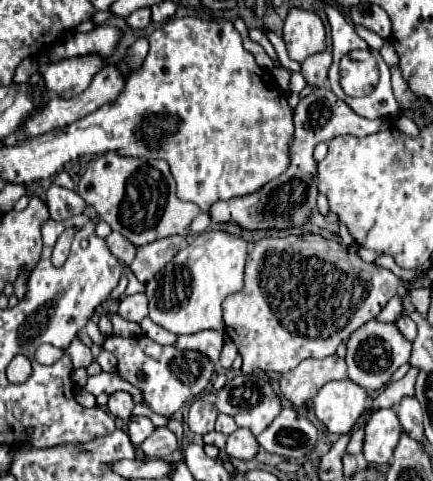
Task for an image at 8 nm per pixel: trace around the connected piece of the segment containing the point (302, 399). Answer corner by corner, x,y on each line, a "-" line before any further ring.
337,355
325,359
305,359
293,371
281,377
281,393
289,399
295,407
311,407
313,395
327,383
327,381
347,379
345,359

